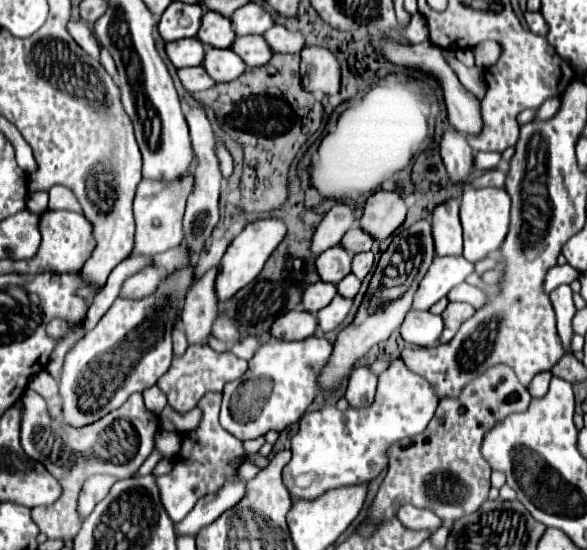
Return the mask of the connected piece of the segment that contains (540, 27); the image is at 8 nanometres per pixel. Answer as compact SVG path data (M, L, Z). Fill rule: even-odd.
M526 11L524 19L526 19L530 31L534 31L536 35L544 35L544 37L548 35L548 25L546 25L542 13L530 13L530 11Z

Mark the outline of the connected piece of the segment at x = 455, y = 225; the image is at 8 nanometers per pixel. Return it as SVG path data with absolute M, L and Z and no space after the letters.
M448 199L432 213L432 237L438 255L462 255L462 225L458 207L458 199Z

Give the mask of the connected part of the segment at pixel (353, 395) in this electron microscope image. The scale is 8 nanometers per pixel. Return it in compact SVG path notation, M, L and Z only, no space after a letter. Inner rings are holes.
M368 365L356 367L350 375L348 381L348 389L344 393L344 397L348 399L350 407L360 409L360 407L370 407L374 401L374 393L376 393L376 375L370 371Z

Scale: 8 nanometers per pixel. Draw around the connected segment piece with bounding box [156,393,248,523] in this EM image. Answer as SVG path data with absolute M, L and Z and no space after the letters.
M206 393L198 401L198 409L202 411L202 419L196 429L180 433L182 445L178 455L172 459L174 467L168 475L162 475L156 479L158 491L160 491L160 501L168 513L168 517L178 523L182 521L192 507L196 505L198 499L218 493L226 483L240 483L240 465L248 459L244 453L242 441L232 437L228 431L224 431L218 423L218 411L220 411L220 401L222 393Z

